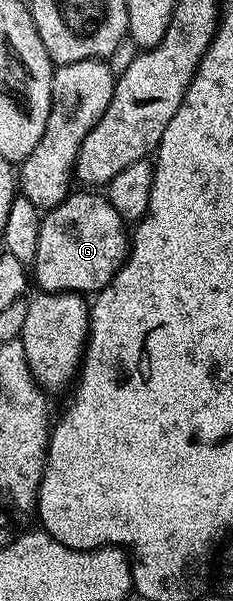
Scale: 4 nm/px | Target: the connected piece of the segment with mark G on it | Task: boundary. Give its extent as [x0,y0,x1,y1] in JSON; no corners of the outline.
[31,192,131,295]

